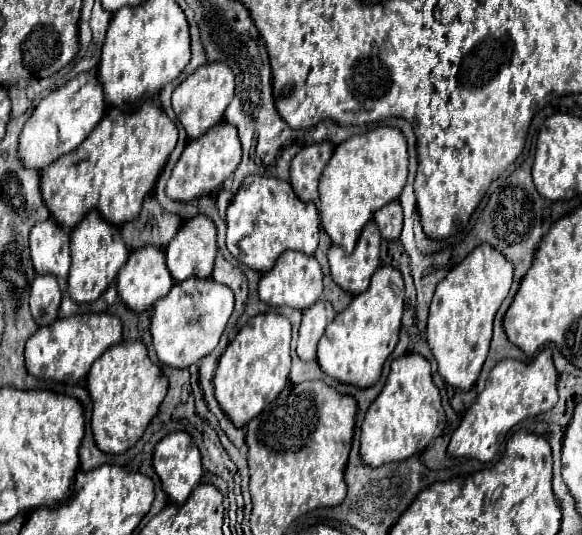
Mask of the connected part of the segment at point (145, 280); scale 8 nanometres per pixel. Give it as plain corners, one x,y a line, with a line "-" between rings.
138,249
118,273
118,295
128,309
142,313
166,297
174,279
164,263
162,249

